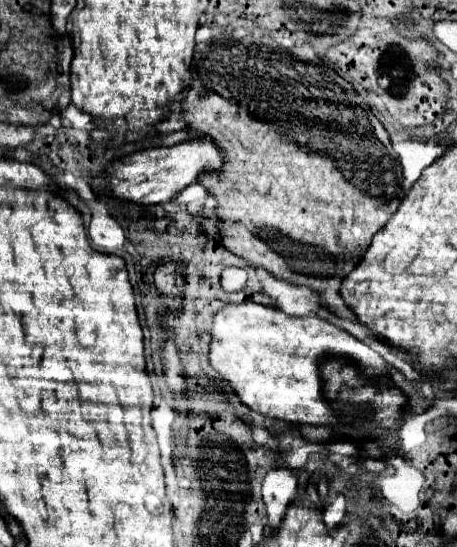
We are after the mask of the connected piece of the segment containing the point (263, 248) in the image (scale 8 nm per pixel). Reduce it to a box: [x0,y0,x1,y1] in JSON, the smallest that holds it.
[181,35,403,315]

